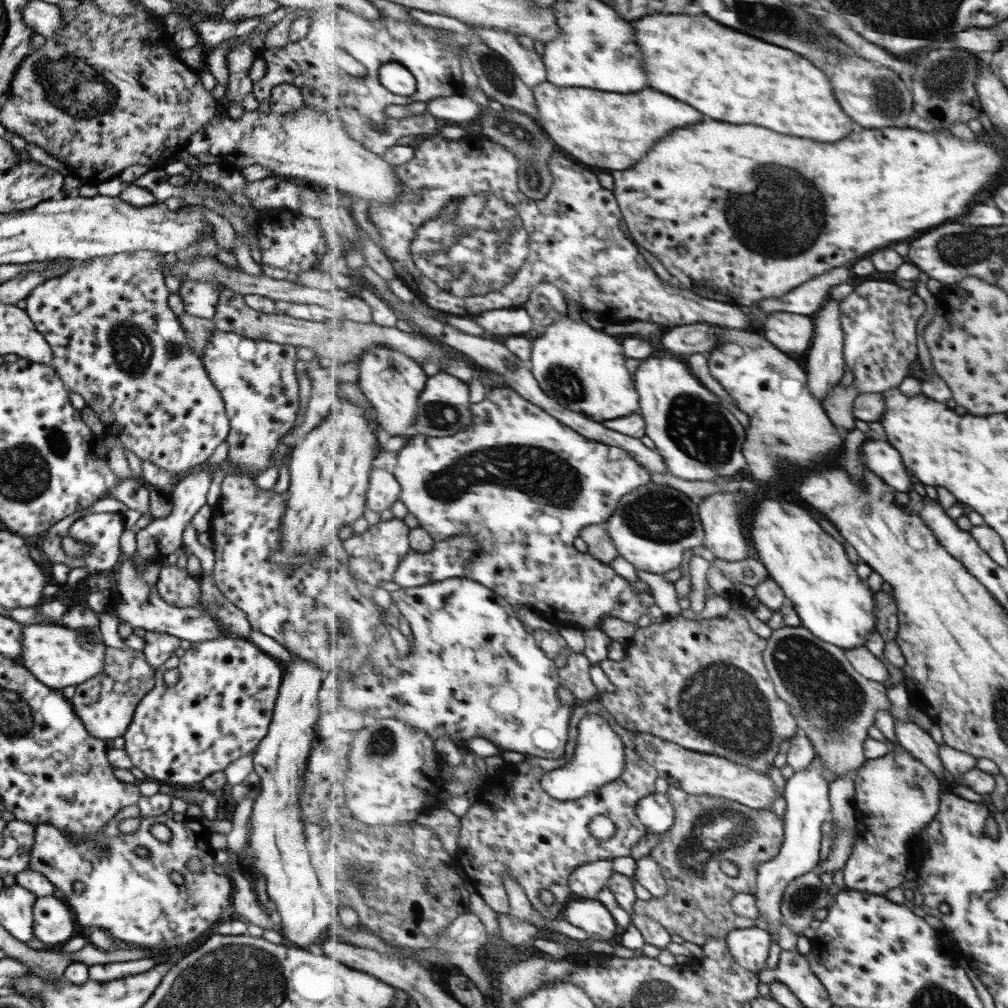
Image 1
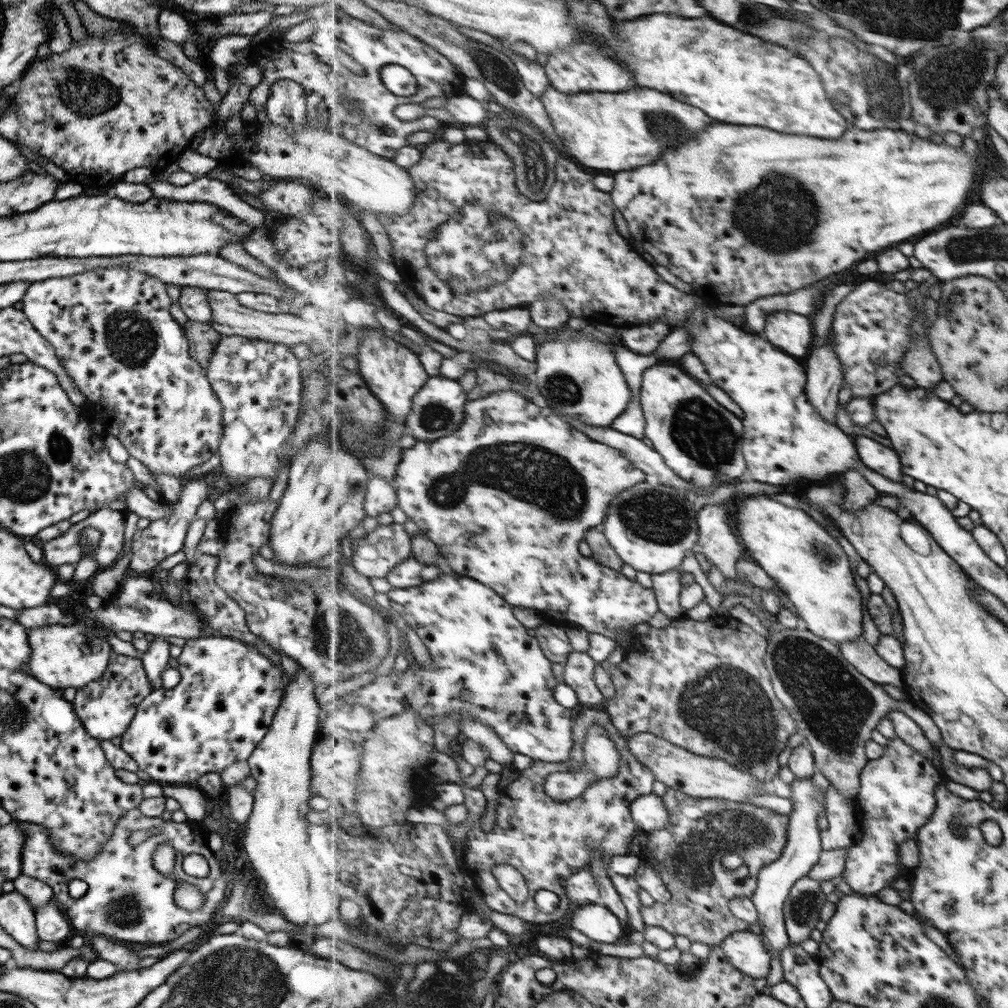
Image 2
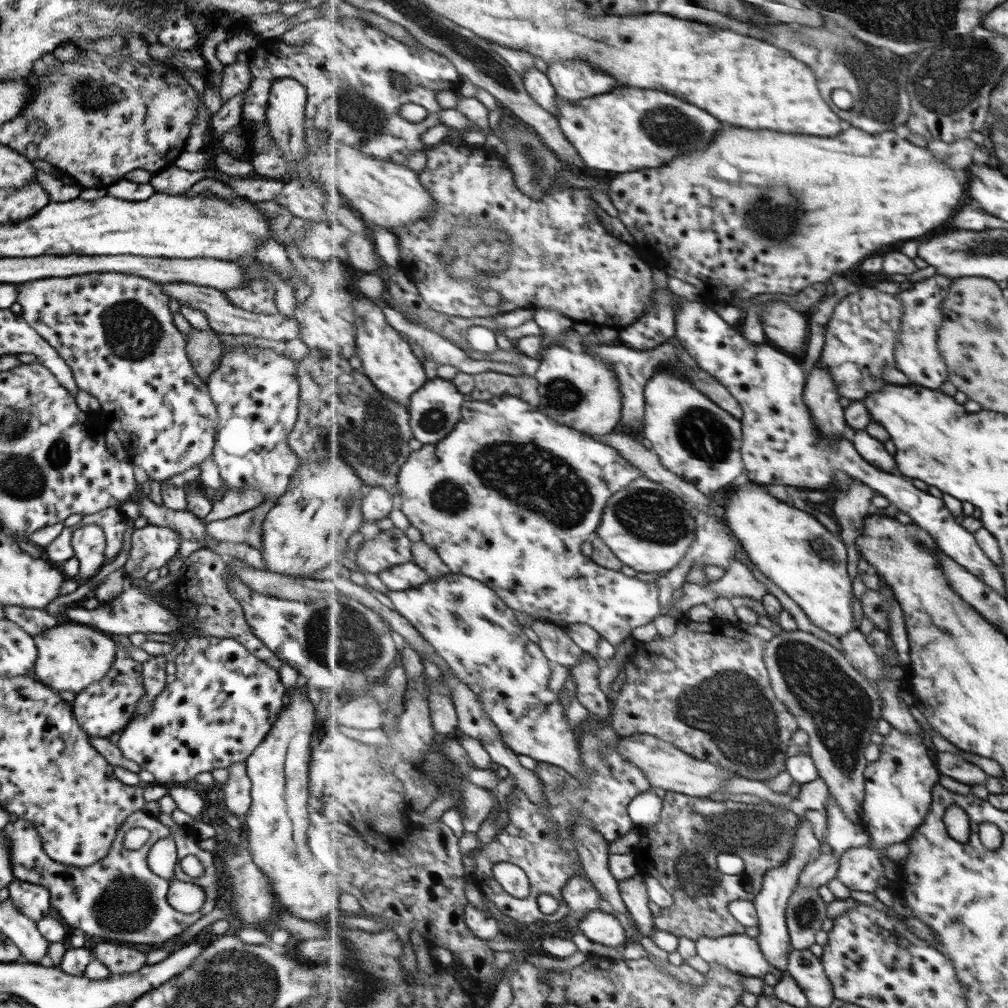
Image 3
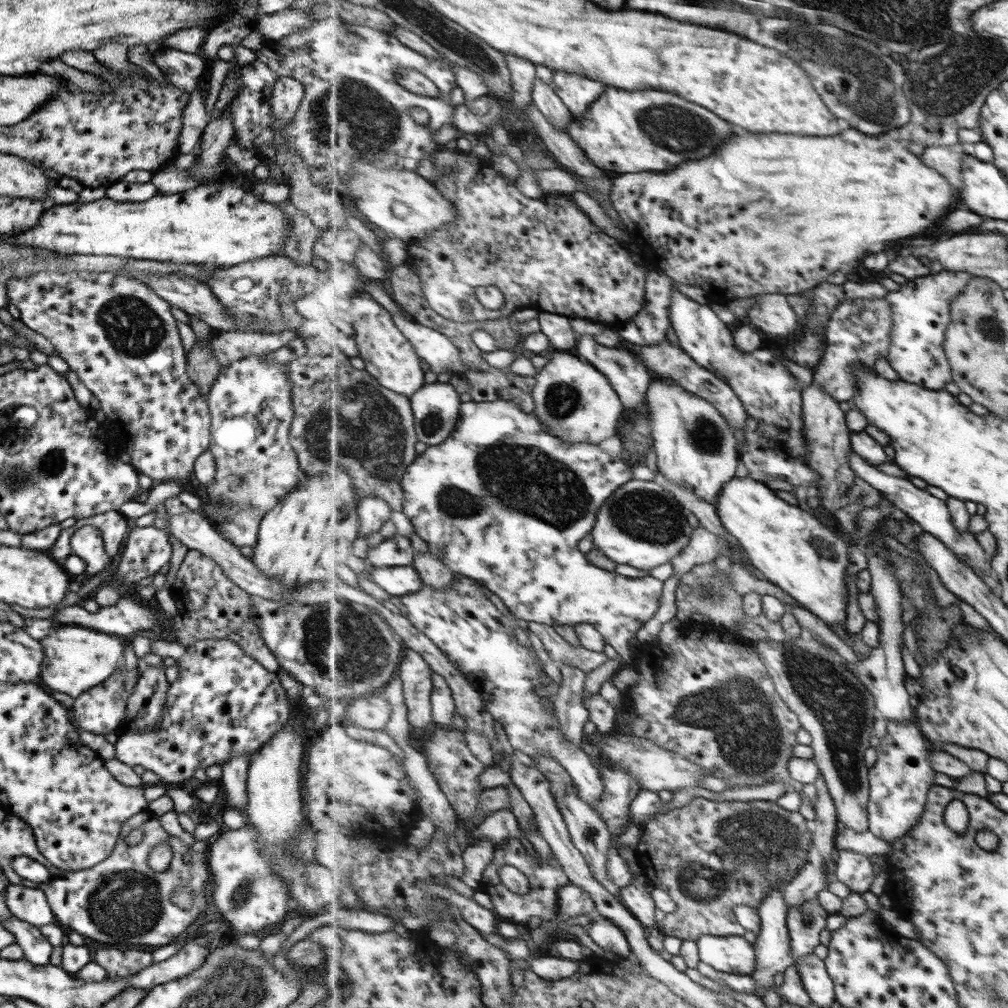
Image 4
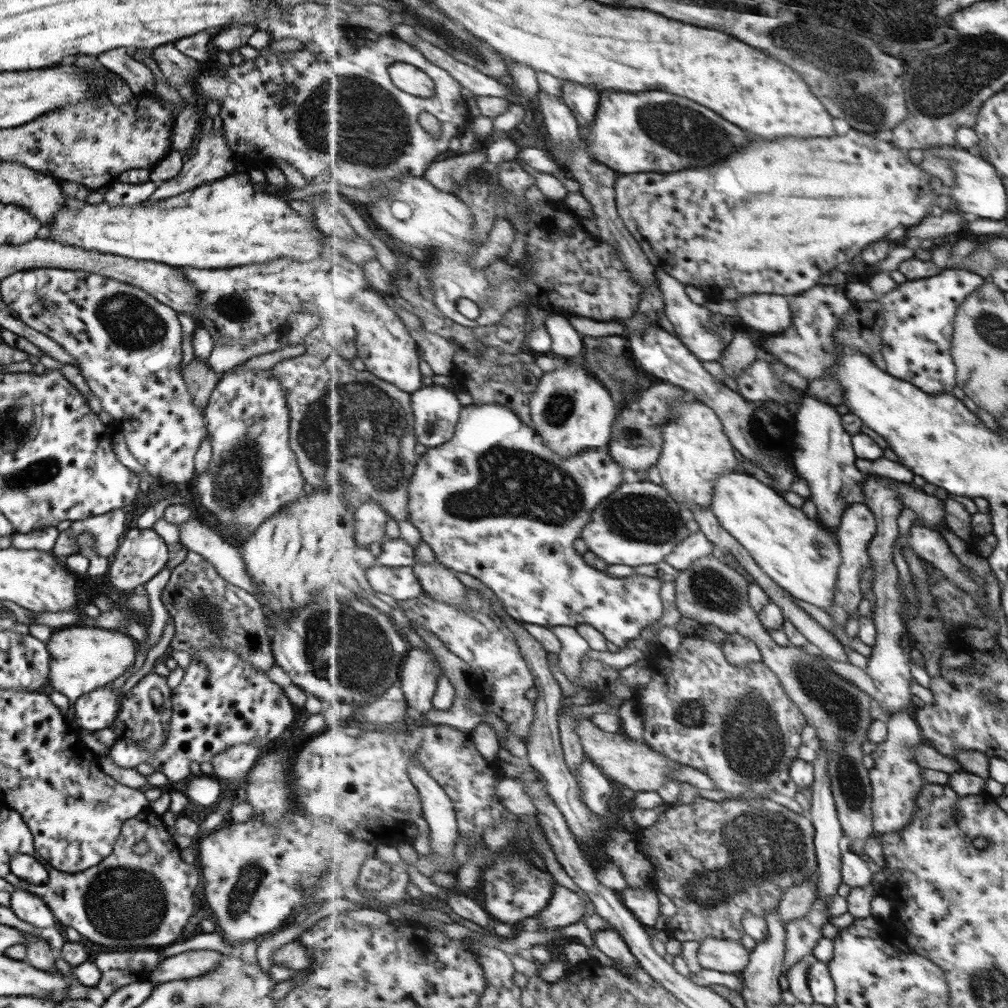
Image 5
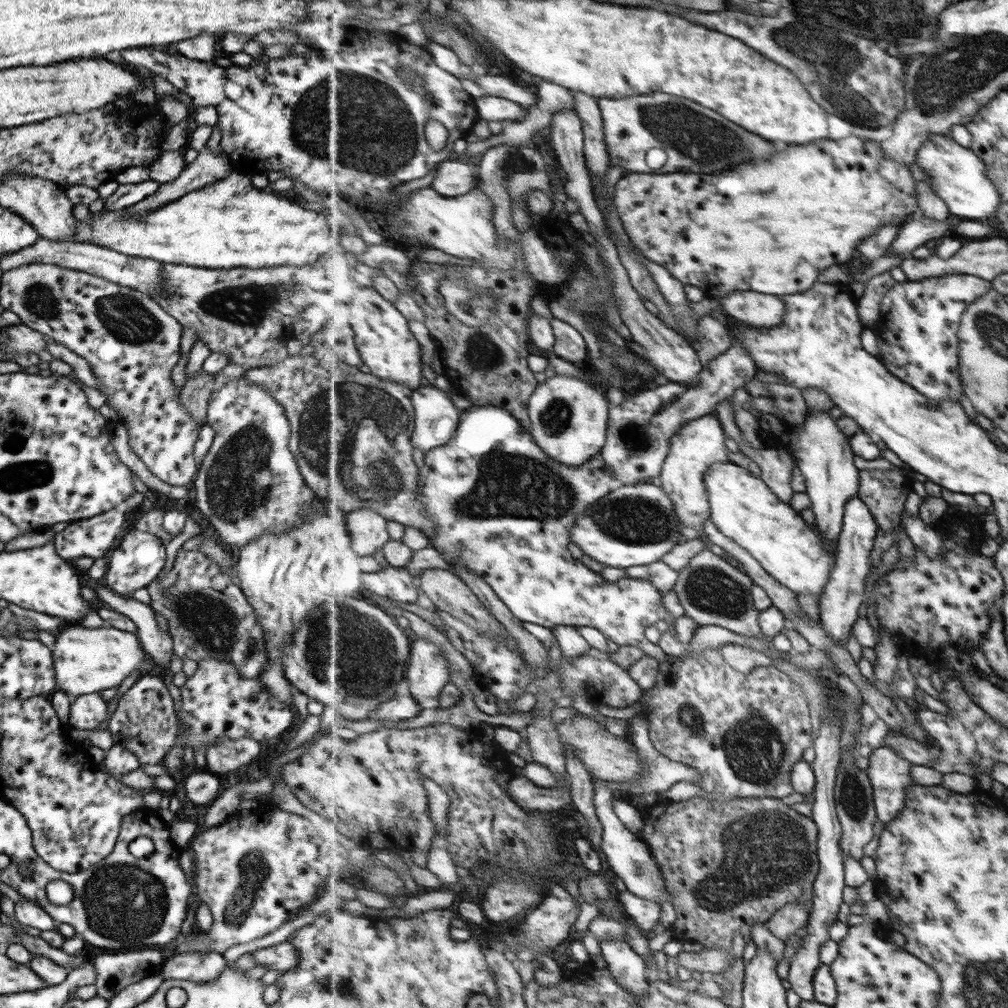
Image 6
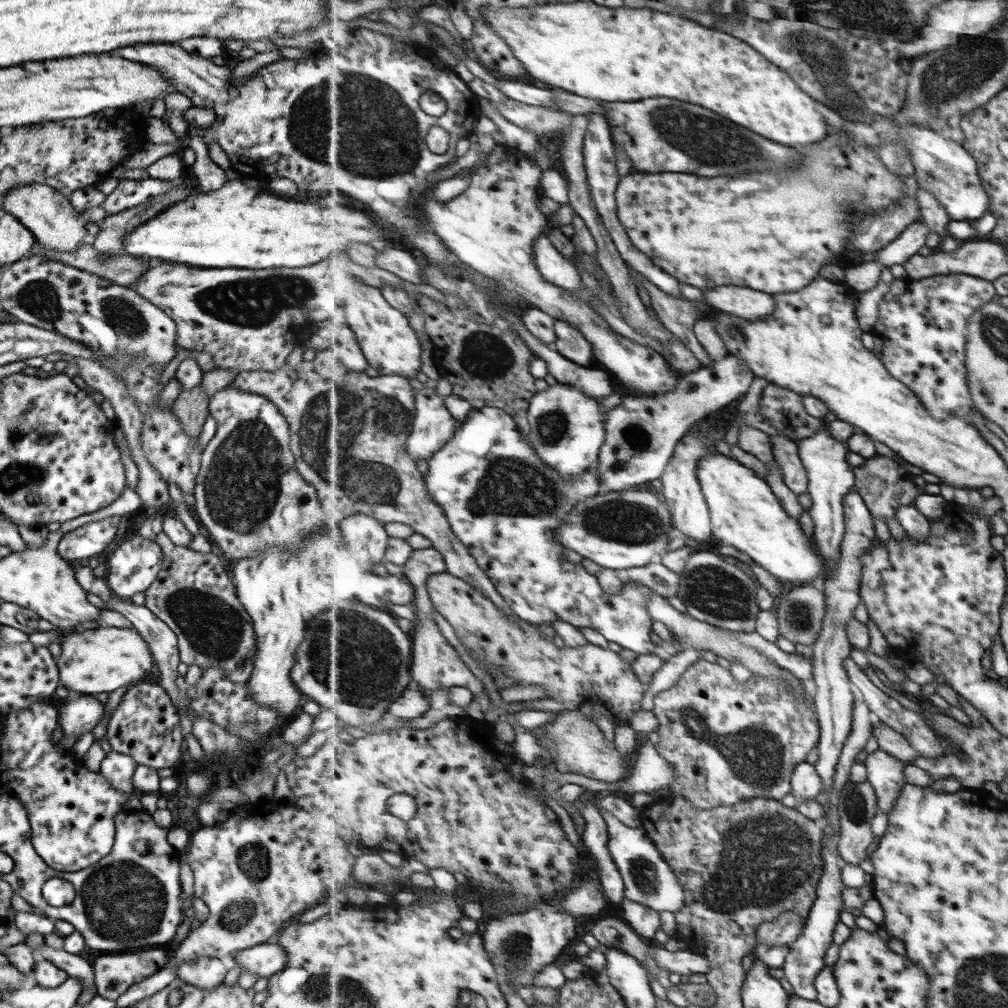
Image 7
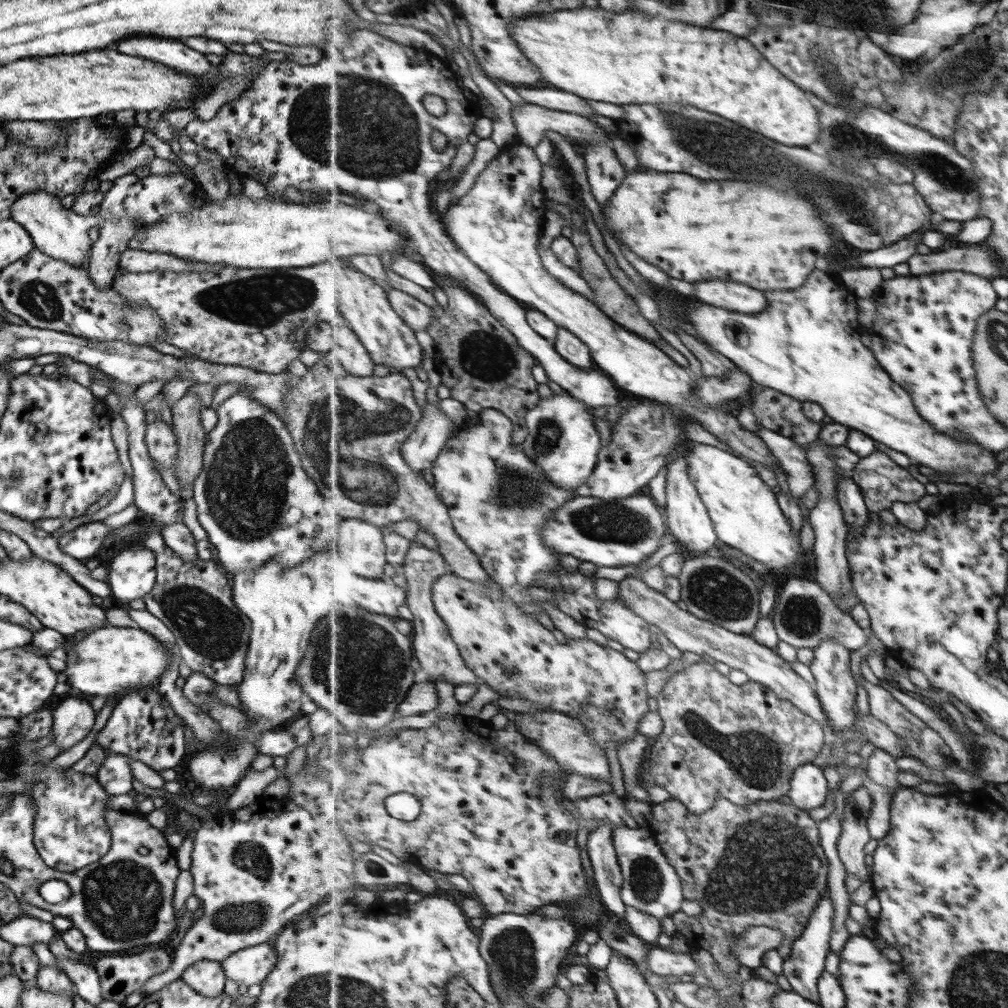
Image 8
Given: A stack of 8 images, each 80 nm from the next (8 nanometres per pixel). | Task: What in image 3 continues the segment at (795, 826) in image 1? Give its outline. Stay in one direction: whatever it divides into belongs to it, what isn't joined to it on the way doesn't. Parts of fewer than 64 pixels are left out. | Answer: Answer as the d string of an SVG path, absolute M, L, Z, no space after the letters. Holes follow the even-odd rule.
M804 816L800 819L799 825L797 825L796 842L795 845L793 845L791 859L789 859L785 865L773 868L766 873L761 893L754 901L760 922L758 924L759 934L756 937L757 942L760 942L761 951L764 952L765 959L769 960L769 965L782 972L788 970L789 957L791 957L793 950L786 915L788 902L800 882L800 874L804 872L808 864L811 864L809 863L809 856L811 856L813 851L819 851L819 847L821 846L821 842L817 840L813 828L811 832L809 824Z

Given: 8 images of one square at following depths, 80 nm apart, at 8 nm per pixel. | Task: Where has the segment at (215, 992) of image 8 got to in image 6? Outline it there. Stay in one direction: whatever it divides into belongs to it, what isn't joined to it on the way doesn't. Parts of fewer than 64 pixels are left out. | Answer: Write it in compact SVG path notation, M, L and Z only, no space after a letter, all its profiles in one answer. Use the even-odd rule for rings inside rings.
M185 952L175 954L155 973L159 973L164 980L191 981L197 984L213 982L225 969L222 955L213 952Z

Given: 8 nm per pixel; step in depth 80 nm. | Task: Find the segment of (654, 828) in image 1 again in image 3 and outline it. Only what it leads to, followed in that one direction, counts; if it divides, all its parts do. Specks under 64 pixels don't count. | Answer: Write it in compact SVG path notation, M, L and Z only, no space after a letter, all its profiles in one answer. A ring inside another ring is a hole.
M655 790L638 794L628 806L629 815L640 829L659 824L664 807L662 799Z

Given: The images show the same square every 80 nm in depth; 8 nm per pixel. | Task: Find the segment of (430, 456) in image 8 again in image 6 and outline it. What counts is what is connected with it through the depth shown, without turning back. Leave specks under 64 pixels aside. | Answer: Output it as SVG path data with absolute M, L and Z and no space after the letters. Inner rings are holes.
M427 385L412 394L414 406L413 446L425 454L443 446L456 436L461 412L455 408L449 397L451 392Z

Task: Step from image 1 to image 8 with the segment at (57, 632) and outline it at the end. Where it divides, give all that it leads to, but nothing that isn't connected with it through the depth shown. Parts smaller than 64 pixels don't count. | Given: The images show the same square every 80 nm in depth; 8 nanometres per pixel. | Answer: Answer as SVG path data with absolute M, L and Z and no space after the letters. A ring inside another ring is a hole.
M107 625L106 627L101 627L99 630L93 630L93 632L88 632L87 636L79 642L79 644L73 644L66 653L66 662L65 669L62 673L66 676L65 681L70 688L77 688L80 693L84 693L85 695L92 694L95 696L111 696L115 694L125 694L125 692L132 692L133 690L138 690L139 688L144 688L144 686L155 687L158 683L158 680L161 678L163 671L166 669L168 665L168 652L166 648L159 642L152 634L145 632L143 629L137 628L119 628Z

